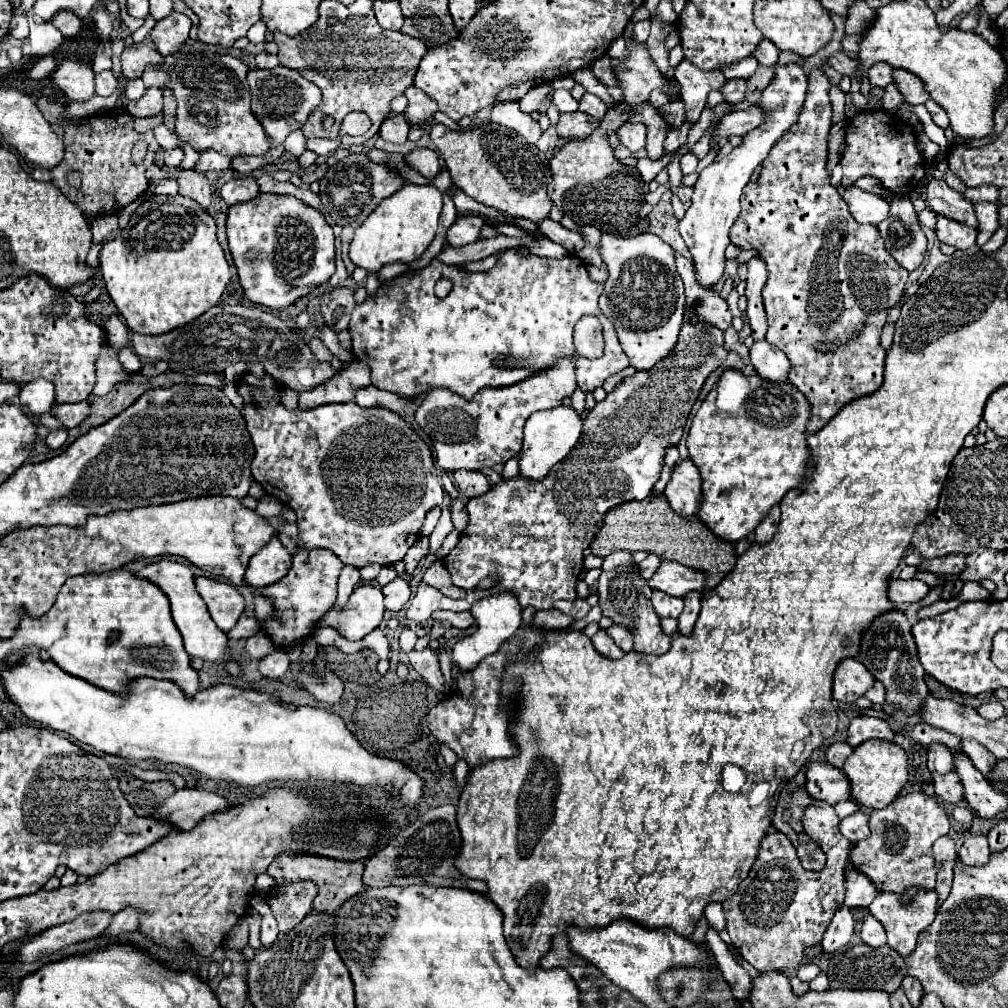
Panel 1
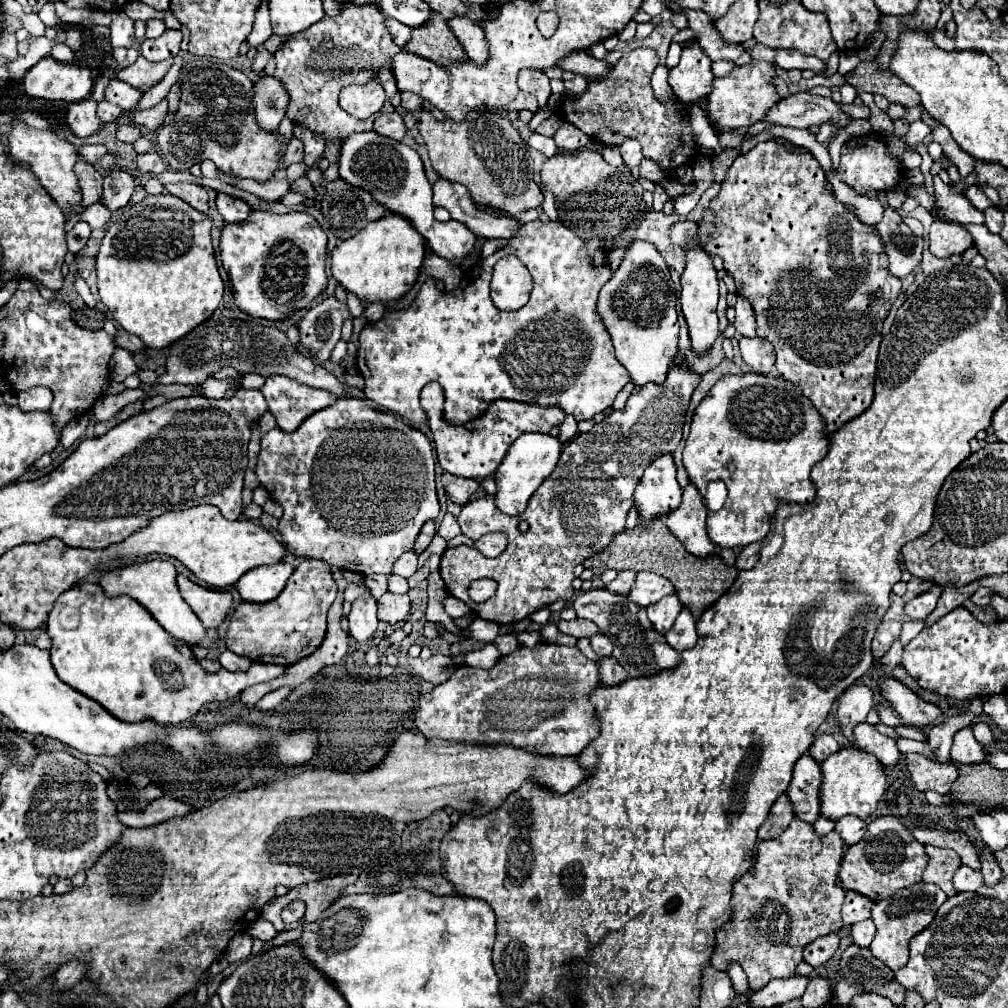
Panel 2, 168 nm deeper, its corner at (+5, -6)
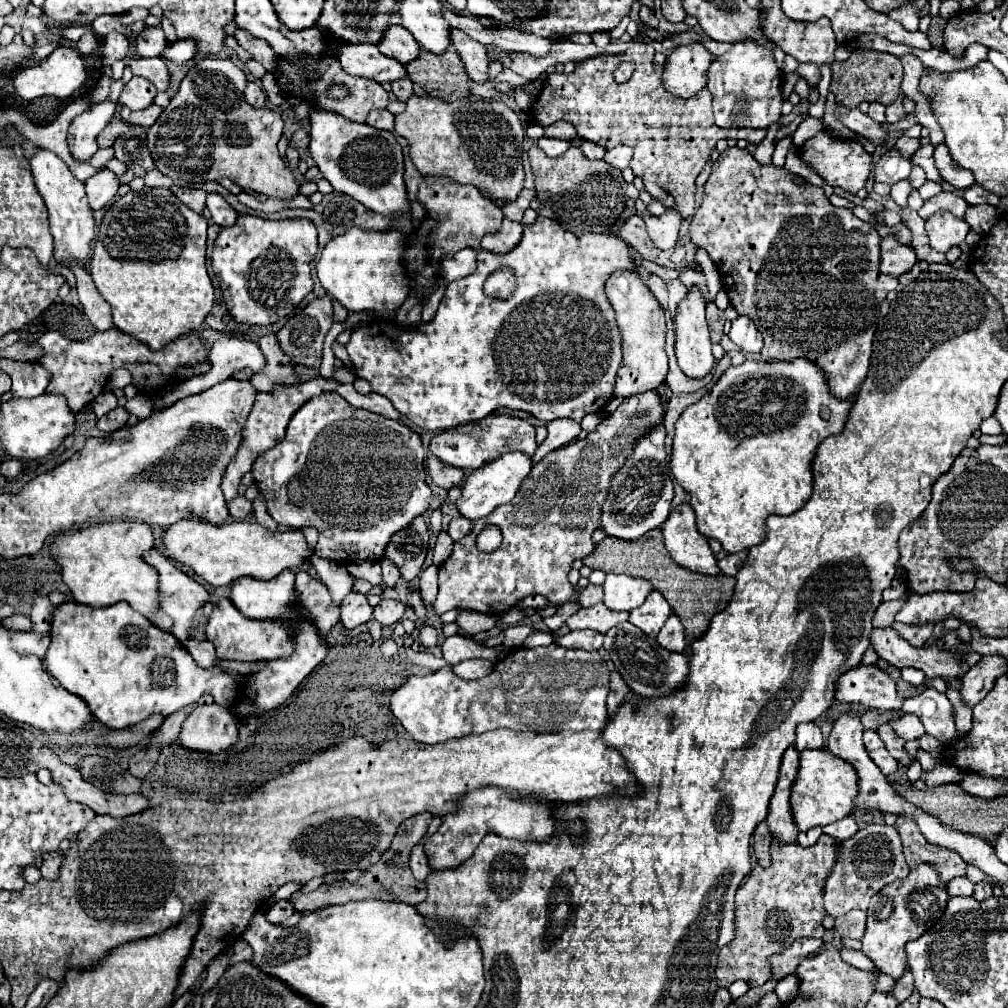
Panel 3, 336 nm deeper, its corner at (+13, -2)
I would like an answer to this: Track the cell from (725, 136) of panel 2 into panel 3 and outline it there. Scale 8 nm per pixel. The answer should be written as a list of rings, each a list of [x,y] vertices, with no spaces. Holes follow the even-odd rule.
[[[635,40],[623,54],[601,54],[589,60],[583,60],[575,66],[571,74],[549,74],[545,80],[545,86],[537,100],[531,104],[531,114],[535,118],[535,124],[547,128],[557,120],[567,120],[575,126],[577,134],[583,140],[589,140],[605,150],[611,150],[617,144],[625,144],[633,148],[633,172],[645,182],[645,190],[651,194],[653,200],[661,202],[667,210],[675,210],[683,220],[687,220],[695,212],[695,178],[699,176],[699,170],[707,164],[711,148],[715,148],[715,142],[721,138],[743,138],[749,144],[761,144],[767,130],[749,130],[749,128],[729,128],[723,130],[713,120],[711,110],[711,92],[703,88],[693,98],[677,98],[671,92],[663,88],[663,68],[665,64],[653,62],[653,46],[649,40]],[[621,62],[633,62],[637,66],[633,78],[625,84],[617,84],[613,80],[613,70]]]

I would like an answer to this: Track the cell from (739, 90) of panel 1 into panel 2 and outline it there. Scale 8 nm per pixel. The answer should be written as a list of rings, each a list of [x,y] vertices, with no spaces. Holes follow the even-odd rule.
[[[753,60],[747,66],[737,66],[725,78],[715,78],[713,90],[707,96],[709,124],[719,130],[733,130],[739,126],[751,126],[751,124],[759,122],[765,116],[765,112],[781,100],[781,96],[775,92],[773,76],[775,76],[773,64]]]

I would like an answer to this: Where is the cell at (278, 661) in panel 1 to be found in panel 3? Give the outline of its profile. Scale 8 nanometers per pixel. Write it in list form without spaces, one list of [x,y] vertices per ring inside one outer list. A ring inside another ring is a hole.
[[[189,638],[189,640],[185,640],[185,642],[181,642],[183,646],[185,646],[185,650],[193,656],[193,660],[197,660],[197,664],[201,666],[201,668],[211,668],[213,666],[213,662],[215,662],[215,648],[213,648],[213,644],[209,642],[209,640],[203,640],[203,642],[199,642],[199,640],[195,640],[195,638]]]

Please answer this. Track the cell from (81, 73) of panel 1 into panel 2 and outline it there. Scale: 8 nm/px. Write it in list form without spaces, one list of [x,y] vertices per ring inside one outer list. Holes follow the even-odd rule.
[[[93,98],[89,100],[81,100],[77,104],[69,106],[67,112],[67,124],[69,128],[79,136],[85,138],[89,134],[95,134],[101,130],[101,122],[97,122],[97,102]]]

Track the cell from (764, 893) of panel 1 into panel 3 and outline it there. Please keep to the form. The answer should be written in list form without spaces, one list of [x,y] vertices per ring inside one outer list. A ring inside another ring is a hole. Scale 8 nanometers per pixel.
[[[821,836],[819,842],[811,848],[803,848],[799,844],[771,844],[771,866],[761,868],[759,864],[753,872],[745,878],[745,884],[735,894],[735,938],[719,952],[719,966],[717,966],[717,984],[719,988],[729,988],[735,980],[745,980],[751,988],[763,986],[771,972],[767,966],[767,958],[775,952],[785,950],[797,938],[821,938],[823,926],[821,920],[825,918],[823,910],[823,886],[825,880],[837,860],[837,842],[831,836]]]

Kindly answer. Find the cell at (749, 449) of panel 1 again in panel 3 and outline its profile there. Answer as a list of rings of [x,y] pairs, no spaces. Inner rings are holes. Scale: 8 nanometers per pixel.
[[[799,358],[799,360],[791,360],[791,362],[755,362],[755,360],[745,360],[741,366],[731,366],[723,372],[723,376],[717,380],[717,384],[711,388],[711,392],[707,392],[699,402],[691,404],[677,420],[675,424],[675,438],[673,438],[673,456],[671,456],[671,470],[675,474],[677,484],[689,494],[689,504],[697,514],[697,530],[703,532],[703,536],[707,538],[715,538],[721,542],[723,550],[727,554],[735,554],[747,548],[757,546],[761,540],[765,540],[767,536],[767,526],[765,520],[771,514],[793,514],[797,510],[803,508],[803,504],[811,498],[813,492],[813,476],[811,476],[811,462],[815,456],[815,448],[819,446],[819,442],[823,442],[829,434],[841,434],[845,428],[845,422],[849,418],[851,406],[853,406],[855,396],[849,396],[847,400],[839,400],[829,392],[829,384],[827,384],[827,376],[825,372],[821,372],[821,368],[817,368],[817,364]]]

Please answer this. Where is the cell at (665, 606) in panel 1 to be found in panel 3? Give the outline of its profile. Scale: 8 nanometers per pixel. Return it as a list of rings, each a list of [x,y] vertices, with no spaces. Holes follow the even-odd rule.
[[[653,590],[647,596],[647,600],[629,614],[629,622],[637,626],[641,632],[645,632],[647,636],[657,638],[659,630],[663,628],[669,616],[671,616],[671,606],[657,590]]]

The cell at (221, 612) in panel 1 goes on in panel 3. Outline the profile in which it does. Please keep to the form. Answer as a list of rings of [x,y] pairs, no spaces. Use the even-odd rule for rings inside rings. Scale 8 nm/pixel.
[[[151,548],[151,550],[143,556],[143,560],[145,560],[149,566],[153,566],[153,568],[157,570],[157,574],[159,574],[159,602],[161,602],[163,612],[167,612],[167,614],[175,620],[173,636],[175,636],[177,640],[187,640],[187,638],[189,638],[191,620],[193,620],[193,616],[197,614],[197,610],[199,610],[205,602],[209,602],[209,592],[207,592],[201,584],[197,584],[193,578],[189,578],[183,570],[179,570],[167,556],[159,554],[155,548]]]

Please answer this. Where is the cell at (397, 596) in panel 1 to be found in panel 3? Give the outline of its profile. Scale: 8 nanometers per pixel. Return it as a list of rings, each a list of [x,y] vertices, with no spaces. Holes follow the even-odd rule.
[[[381,600],[379,606],[375,606],[373,616],[379,624],[383,626],[393,626],[397,622],[401,622],[405,612],[405,606],[399,600]]]

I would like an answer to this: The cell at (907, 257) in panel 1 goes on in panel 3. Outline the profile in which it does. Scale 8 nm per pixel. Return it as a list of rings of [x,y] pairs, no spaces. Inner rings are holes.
[[[895,238],[881,240],[881,272],[899,278],[901,274],[909,272],[917,262],[915,250],[909,246],[901,246]]]

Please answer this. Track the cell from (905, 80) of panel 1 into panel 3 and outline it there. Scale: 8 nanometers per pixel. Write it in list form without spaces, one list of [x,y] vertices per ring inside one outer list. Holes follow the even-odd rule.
[[[857,48],[845,62],[831,64],[831,86],[829,92],[835,94],[837,104],[845,108],[857,108],[861,102],[881,102],[891,104],[901,90],[903,80],[903,66],[897,56],[873,52],[867,48]]]

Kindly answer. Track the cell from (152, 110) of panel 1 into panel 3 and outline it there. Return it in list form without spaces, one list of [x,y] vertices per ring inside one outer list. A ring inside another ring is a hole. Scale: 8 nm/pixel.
[[[157,104],[145,108],[145,110],[137,110],[137,112],[133,112],[133,110],[129,110],[129,108],[123,106],[123,108],[121,108],[121,118],[123,118],[125,122],[129,122],[129,124],[149,128],[149,126],[155,124],[155,120],[159,118],[161,112],[163,112],[163,108],[157,106]]]

